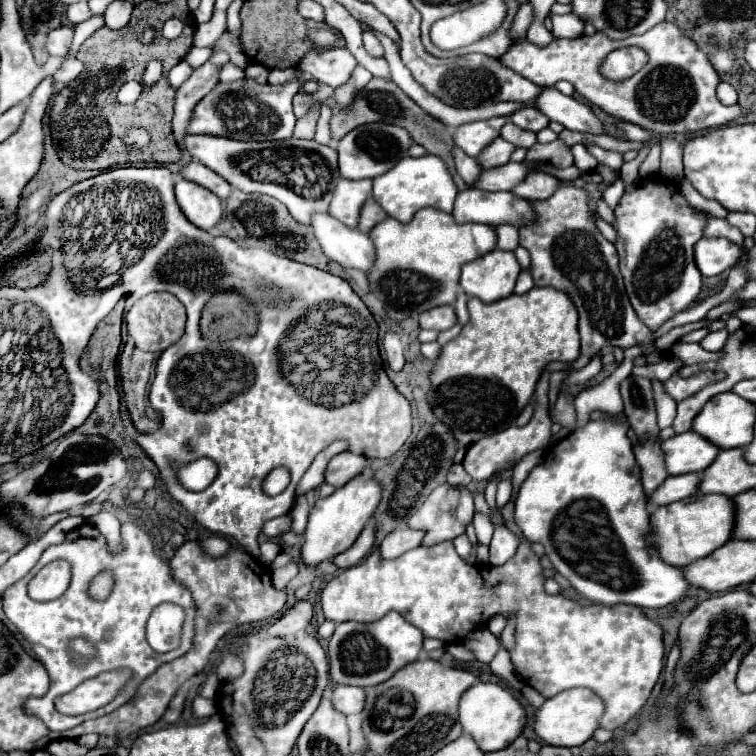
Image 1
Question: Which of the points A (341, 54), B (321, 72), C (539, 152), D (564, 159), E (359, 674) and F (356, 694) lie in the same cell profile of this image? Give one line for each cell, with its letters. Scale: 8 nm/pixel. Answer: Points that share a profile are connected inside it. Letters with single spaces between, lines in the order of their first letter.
A B
C D
E
F

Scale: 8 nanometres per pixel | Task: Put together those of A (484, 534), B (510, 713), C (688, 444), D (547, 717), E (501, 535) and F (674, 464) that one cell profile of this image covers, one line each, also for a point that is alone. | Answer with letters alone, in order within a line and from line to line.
A
B
C F
D
E

